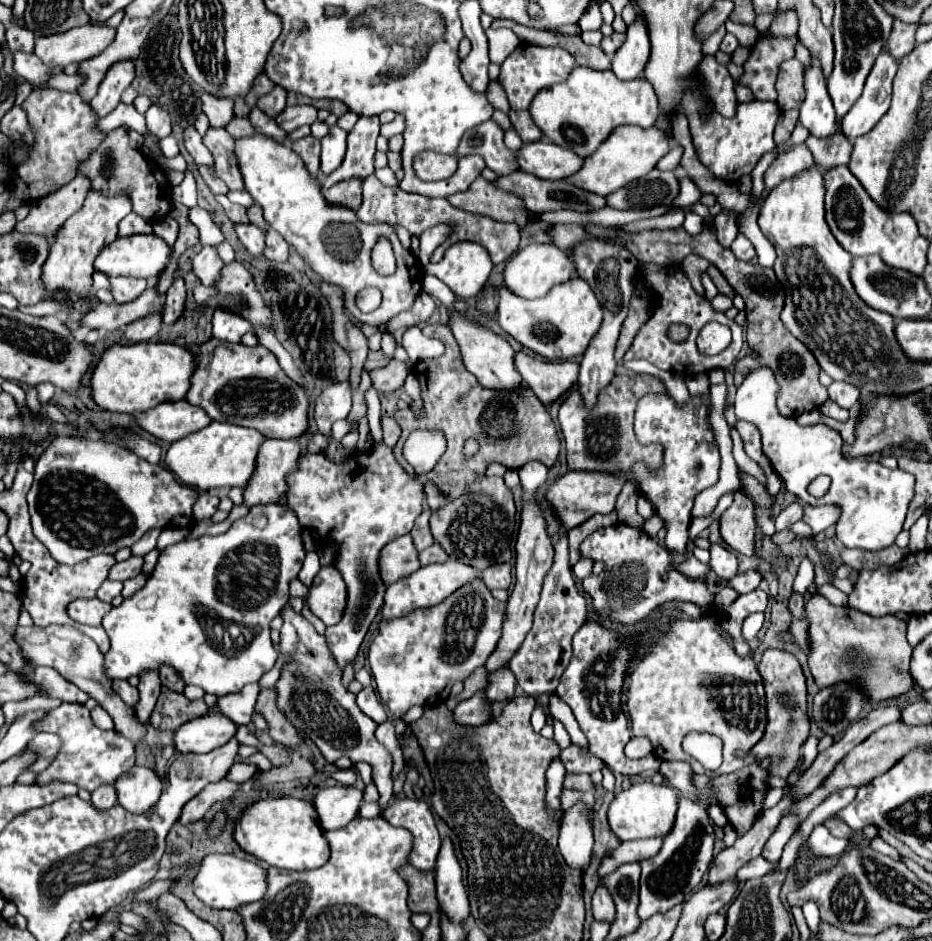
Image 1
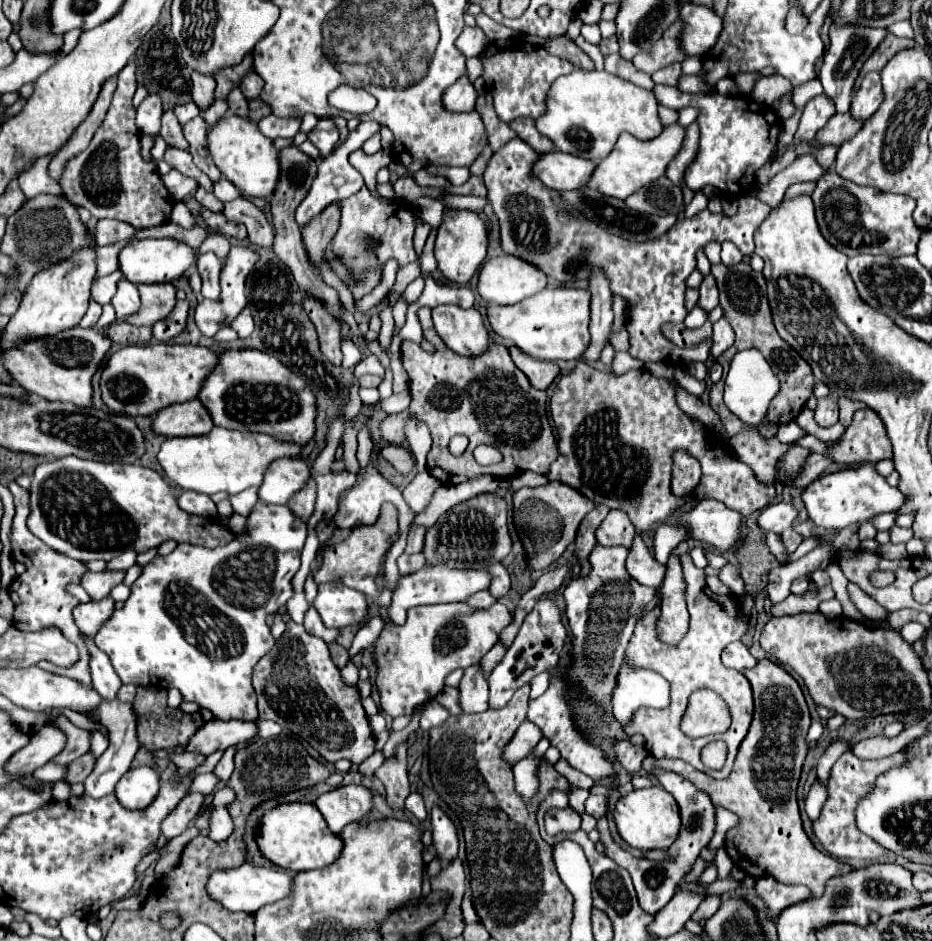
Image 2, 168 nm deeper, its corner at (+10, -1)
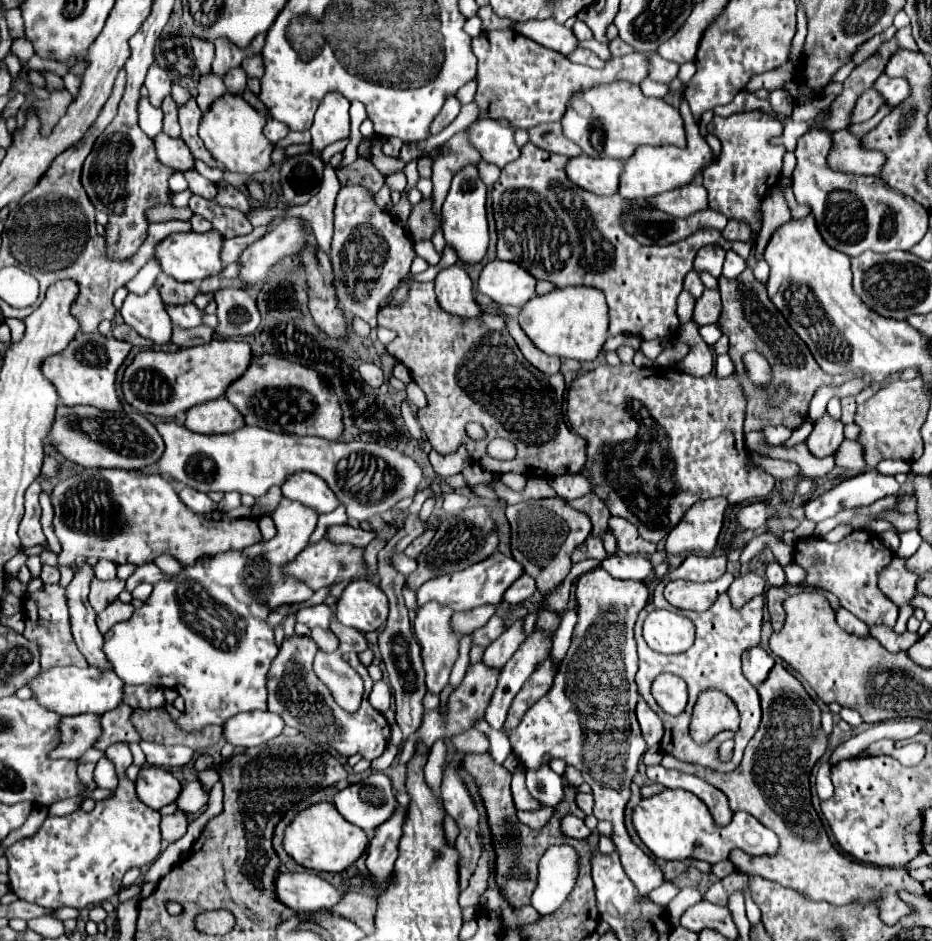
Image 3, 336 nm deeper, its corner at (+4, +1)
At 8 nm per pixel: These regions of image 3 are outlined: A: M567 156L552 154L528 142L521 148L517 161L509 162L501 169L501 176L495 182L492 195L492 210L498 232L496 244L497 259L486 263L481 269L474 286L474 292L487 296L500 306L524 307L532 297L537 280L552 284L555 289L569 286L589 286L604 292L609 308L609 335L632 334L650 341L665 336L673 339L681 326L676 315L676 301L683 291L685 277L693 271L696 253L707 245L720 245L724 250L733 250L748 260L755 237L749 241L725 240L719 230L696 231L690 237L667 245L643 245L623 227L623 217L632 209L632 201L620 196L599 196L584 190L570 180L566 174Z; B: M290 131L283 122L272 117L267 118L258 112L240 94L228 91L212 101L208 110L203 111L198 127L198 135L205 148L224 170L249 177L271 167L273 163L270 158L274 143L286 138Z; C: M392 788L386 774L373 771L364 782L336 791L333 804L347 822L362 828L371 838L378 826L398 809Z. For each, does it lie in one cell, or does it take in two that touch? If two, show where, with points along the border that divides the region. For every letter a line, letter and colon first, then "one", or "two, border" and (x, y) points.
A: two, border (497, 259), (514, 261), (536, 281)
B: two, border (268, 118), (262, 128), (262, 133), (273, 144)
C: one

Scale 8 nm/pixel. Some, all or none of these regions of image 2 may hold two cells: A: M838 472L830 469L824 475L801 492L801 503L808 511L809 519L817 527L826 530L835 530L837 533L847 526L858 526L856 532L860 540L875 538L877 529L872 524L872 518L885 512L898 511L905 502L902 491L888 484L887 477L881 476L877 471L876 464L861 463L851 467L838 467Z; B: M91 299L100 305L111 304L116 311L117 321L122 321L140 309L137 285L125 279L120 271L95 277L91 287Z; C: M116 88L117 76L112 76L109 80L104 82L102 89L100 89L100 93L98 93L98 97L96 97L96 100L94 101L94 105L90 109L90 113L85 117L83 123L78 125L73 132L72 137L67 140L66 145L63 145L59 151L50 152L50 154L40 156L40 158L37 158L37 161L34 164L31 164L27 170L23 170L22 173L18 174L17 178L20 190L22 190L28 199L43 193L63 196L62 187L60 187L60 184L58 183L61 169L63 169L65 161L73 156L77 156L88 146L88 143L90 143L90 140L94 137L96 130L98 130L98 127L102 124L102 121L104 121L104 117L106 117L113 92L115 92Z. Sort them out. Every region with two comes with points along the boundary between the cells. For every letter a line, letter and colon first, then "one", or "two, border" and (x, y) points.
A: one
B: two, border (123, 278), (116, 284), (116, 291), (110, 298), (109, 303)
C: two, border (58, 151), (48, 166), (49, 174), (57, 181)

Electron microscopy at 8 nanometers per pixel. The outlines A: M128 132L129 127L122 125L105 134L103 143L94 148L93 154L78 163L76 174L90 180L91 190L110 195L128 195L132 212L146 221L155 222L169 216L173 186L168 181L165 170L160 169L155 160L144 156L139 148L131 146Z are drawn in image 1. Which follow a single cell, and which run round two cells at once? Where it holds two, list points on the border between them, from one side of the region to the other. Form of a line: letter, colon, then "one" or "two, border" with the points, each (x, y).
A: one

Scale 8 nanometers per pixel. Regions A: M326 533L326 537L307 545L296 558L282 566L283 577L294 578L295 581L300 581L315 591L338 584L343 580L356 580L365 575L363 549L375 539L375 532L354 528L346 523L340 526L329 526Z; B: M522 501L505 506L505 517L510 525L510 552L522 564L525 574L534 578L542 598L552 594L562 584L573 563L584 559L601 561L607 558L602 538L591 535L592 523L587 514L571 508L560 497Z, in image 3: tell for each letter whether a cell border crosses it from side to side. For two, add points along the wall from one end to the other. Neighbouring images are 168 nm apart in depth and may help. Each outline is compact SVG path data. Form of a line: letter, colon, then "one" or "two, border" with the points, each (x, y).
A: two, border (326, 537), (333, 543), (347, 543), (362, 549)
B: two, border (590, 534), (570, 555), (573, 562)

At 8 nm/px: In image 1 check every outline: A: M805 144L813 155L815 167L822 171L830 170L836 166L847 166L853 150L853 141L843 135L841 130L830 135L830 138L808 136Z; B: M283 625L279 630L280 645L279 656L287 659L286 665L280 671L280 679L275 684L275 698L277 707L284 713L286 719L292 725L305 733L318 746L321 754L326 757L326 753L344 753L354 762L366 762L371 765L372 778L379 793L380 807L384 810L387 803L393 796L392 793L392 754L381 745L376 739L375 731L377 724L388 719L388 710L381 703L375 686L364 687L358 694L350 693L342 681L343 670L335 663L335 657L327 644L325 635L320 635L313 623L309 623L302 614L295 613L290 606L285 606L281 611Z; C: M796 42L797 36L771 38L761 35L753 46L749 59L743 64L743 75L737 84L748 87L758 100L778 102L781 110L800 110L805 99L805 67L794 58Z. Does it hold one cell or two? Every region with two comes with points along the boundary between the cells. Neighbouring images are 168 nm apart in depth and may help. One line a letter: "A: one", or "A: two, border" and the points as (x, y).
A: one
B: two, border (356, 695), (357, 706), (377, 723)
C: two, border (793, 58), (787, 58), (777, 68), (774, 83), (777, 101)

